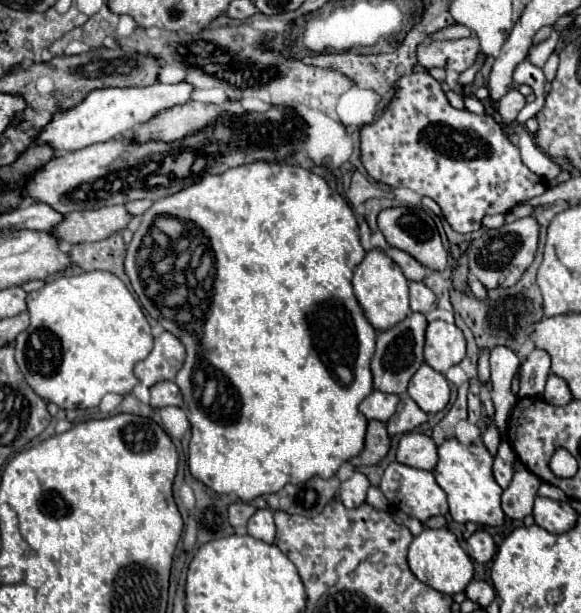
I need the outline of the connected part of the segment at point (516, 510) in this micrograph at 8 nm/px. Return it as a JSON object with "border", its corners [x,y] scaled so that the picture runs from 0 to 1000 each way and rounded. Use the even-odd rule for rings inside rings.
{"border":[[[885,754],[885,780],[864,803],[864,832],[881,848],[898,848],[916,838],[916,822],[933,783],[919,777],[902,757]]]}

